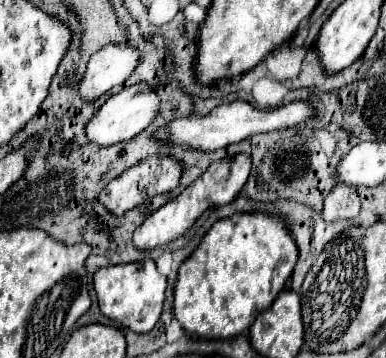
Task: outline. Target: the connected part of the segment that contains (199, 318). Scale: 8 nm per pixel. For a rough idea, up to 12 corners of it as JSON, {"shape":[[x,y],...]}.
{"shape":[[262,212],[222,218],[178,270],[174,316],[240,336],[298,248]]}

